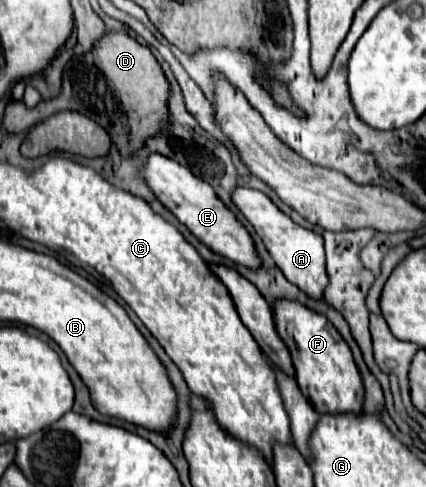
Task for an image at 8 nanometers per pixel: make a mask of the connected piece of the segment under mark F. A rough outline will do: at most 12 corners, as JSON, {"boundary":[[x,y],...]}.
{"boundary":[[273,305],[295,381],[319,415],[363,411],[363,381],[327,317]]}

